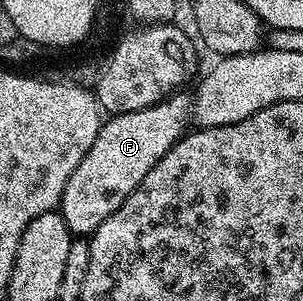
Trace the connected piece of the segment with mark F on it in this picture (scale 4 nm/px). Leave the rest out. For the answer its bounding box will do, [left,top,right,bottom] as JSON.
[59,91,191,235]

